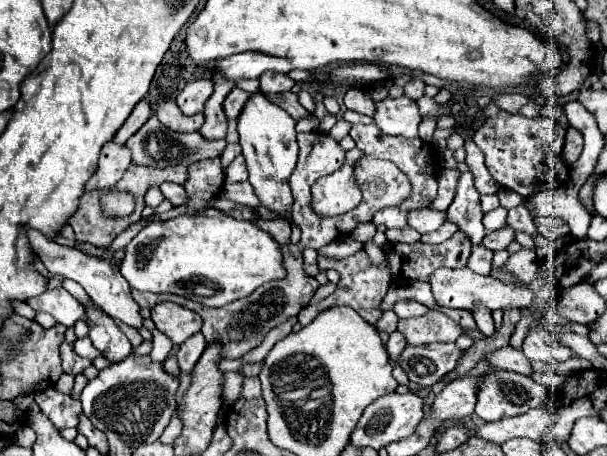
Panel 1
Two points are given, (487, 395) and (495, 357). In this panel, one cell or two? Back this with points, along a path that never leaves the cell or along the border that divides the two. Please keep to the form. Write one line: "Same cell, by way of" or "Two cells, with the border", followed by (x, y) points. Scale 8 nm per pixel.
Two cells, with the border (492, 369), (507, 370), (510, 372), (517, 372), (518, 374), (523, 374), (532, 377)

